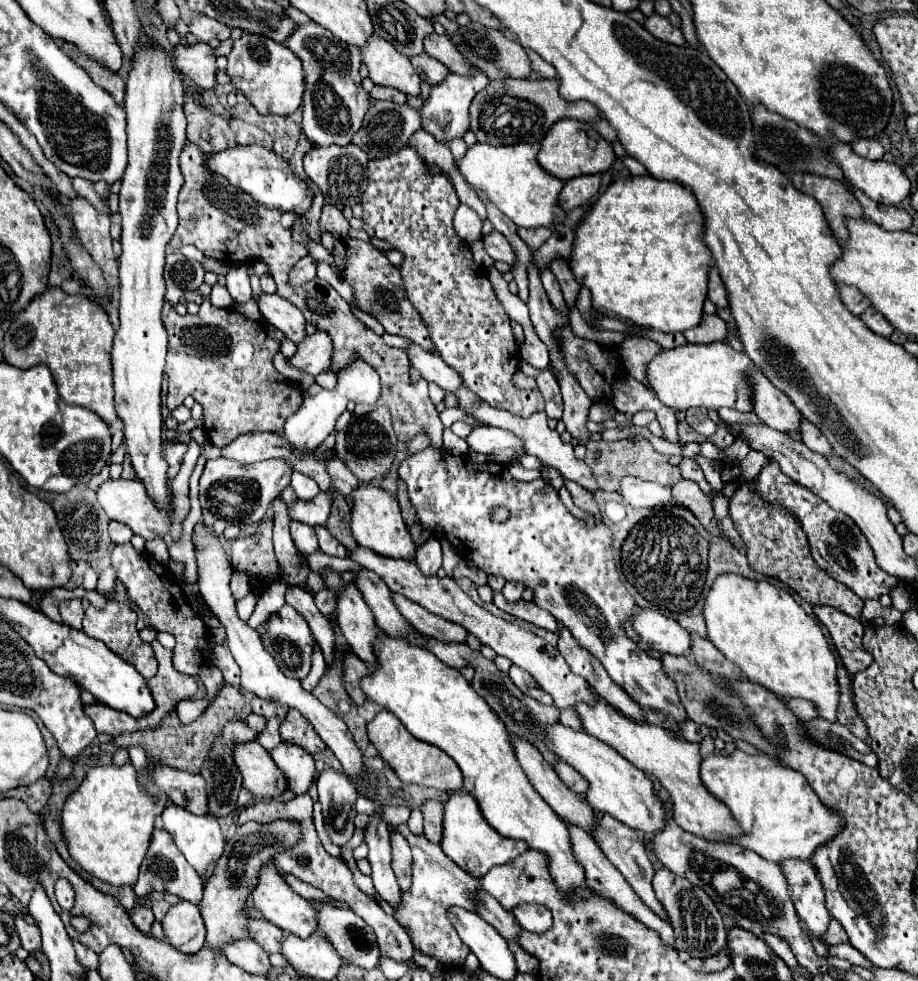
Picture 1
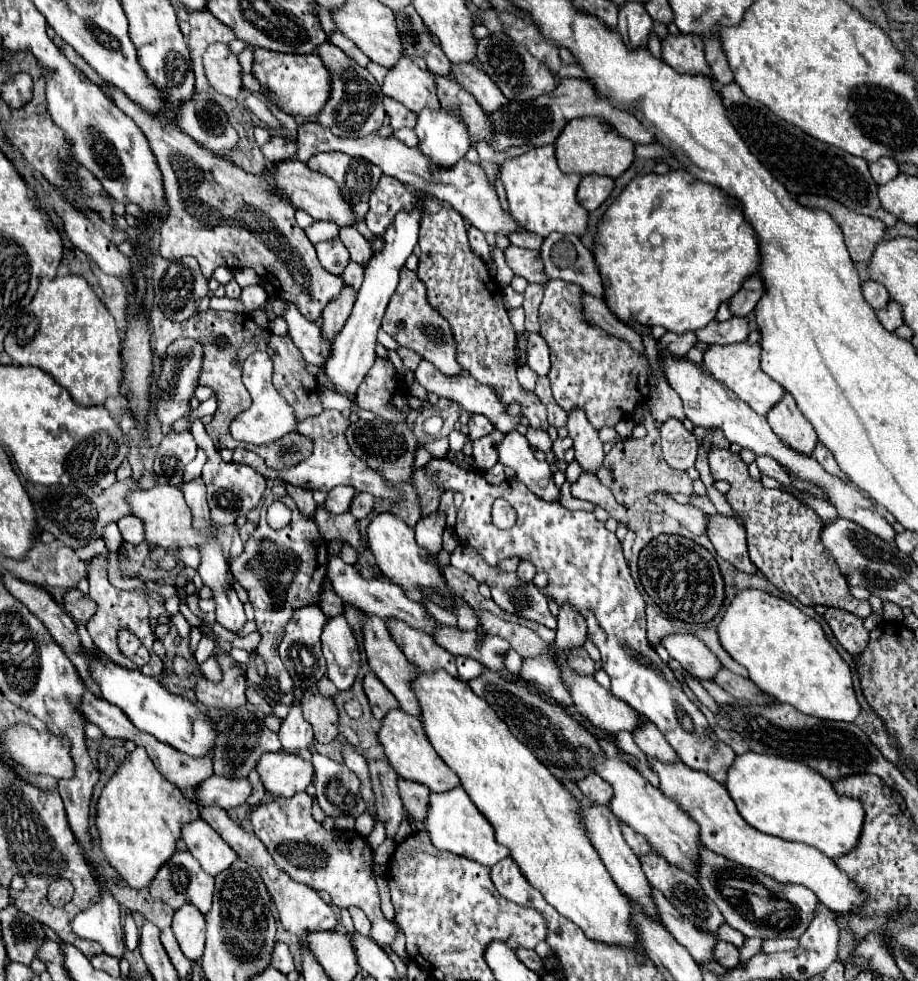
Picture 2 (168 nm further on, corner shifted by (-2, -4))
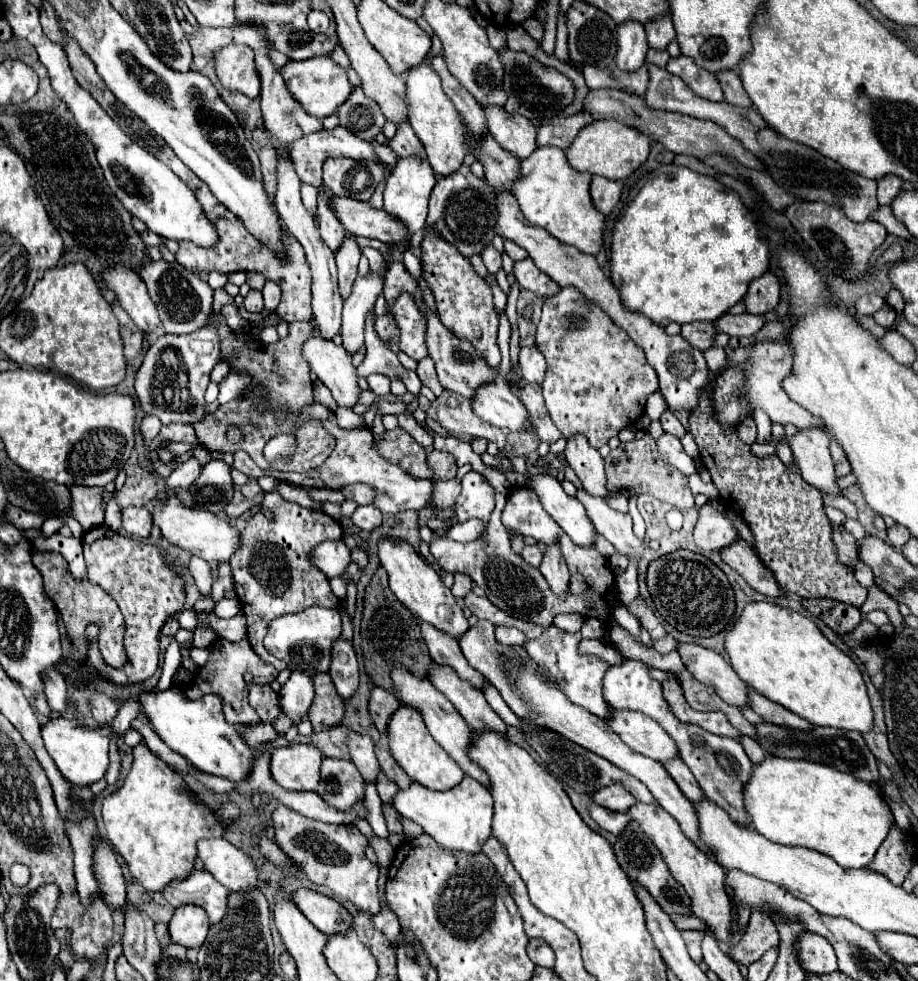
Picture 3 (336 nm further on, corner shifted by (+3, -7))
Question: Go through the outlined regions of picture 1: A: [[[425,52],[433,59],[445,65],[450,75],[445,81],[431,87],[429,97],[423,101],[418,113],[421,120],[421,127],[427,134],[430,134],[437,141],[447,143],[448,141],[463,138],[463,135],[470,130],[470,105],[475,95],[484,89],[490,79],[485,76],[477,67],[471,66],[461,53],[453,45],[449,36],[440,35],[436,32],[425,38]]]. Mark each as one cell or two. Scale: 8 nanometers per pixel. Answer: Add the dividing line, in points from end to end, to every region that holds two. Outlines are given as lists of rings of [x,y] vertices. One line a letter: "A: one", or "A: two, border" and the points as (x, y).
A: two, border (472, 66), (470, 75), (450, 73)

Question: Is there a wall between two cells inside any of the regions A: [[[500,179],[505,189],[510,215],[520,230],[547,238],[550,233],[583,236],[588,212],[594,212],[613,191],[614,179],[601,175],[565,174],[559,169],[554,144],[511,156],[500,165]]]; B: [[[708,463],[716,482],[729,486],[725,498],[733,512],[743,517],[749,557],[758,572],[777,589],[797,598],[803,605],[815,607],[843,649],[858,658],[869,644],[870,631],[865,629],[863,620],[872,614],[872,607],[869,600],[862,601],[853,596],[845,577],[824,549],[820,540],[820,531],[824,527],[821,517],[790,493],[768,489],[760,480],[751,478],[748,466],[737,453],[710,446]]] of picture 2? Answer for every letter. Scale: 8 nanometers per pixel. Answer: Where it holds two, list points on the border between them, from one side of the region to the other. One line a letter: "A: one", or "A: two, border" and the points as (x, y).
A: two, border (582, 176), (575, 191), (575, 198), (588, 211)
B: two, border (815, 607), (821, 604), (835, 606), (863, 619)

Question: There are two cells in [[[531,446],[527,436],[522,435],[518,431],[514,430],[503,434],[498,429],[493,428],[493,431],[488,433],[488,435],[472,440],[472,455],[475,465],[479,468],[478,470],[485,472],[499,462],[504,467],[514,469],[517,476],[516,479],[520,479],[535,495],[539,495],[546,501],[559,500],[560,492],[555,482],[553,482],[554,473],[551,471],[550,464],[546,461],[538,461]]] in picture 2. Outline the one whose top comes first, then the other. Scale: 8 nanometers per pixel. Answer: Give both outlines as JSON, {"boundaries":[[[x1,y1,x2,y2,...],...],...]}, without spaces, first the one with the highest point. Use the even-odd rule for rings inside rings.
{"boundaries":[[[496,428,480,439,472,440,472,452,475,465,480,471,487,471,498,462,496,446,502,441,504,434]],[[515,430,505,433,496,446,499,464,514,469,516,479,520,479,535,495,546,501,559,500,560,492,553,482,550,464,538,461,531,446,526,435]]]}

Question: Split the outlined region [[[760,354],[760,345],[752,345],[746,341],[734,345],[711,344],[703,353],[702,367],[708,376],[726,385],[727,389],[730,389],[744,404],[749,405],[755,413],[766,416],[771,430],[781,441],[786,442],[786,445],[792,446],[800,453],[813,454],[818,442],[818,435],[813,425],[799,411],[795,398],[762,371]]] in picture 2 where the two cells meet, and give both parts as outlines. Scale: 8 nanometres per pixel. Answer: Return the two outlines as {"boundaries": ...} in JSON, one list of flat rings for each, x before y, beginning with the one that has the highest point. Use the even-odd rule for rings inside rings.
{"boundaries":[[[746,341,734,345,711,344,703,353,702,367,708,376,726,385,727,389,730,389,744,404,749,405,755,413,766,416,770,407,775,405,786,391,762,371,760,354,760,345,752,345]],[[785,392,780,400,770,407,766,419,771,430,781,441,786,442,786,445,792,446,800,453,813,454,818,435,813,425,799,411,791,394]]]}

